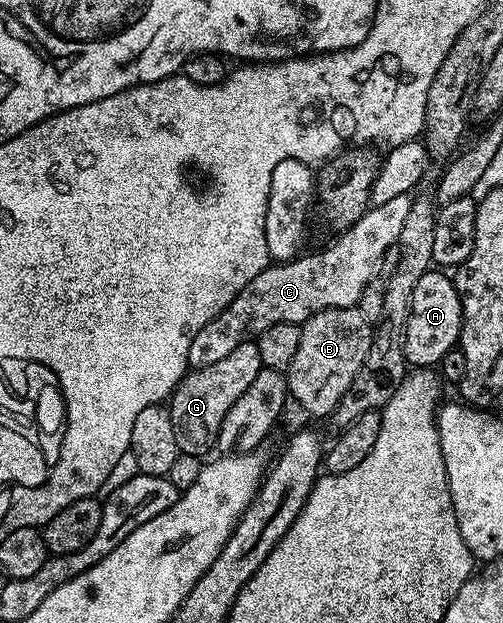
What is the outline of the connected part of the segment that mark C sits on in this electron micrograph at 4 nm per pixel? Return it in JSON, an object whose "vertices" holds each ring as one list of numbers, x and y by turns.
{"vertices":[[402,195,385,201,385,205,368,206,366,213,353,226,340,230,336,234,339,236,324,251,315,251,312,255,303,253,290,261,269,265,264,271,257,273,257,277,253,277,253,281,249,281,245,289,239,291,238,297,230,300,222,310,210,316,205,329,201,329,197,337,191,339,189,353,185,356,186,362,192,368,213,365,213,361,221,361,221,357,227,357,239,343,257,337,265,329,269,329,269,325,278,323,301,325,309,317,329,307,356,306,365,285,369,285,371,278,377,274,379,263,385,257,385,253,398,244,401,225,405,225,405,217,409,217,411,201,411,195]]}

